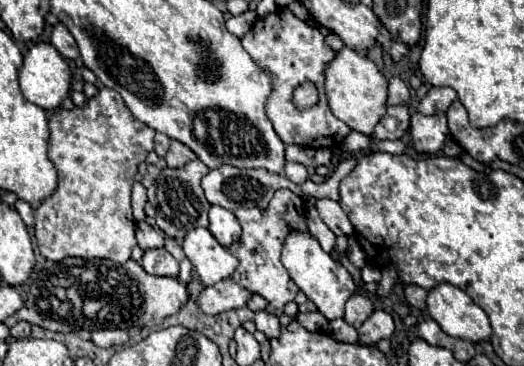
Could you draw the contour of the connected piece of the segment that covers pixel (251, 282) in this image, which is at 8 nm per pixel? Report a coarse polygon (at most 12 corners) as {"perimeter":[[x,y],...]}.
{"perimeter":[[280,189],[266,209],[236,209],[232,279],[280,317],[300,291],[280,263],[308,231],[304,199]]}

